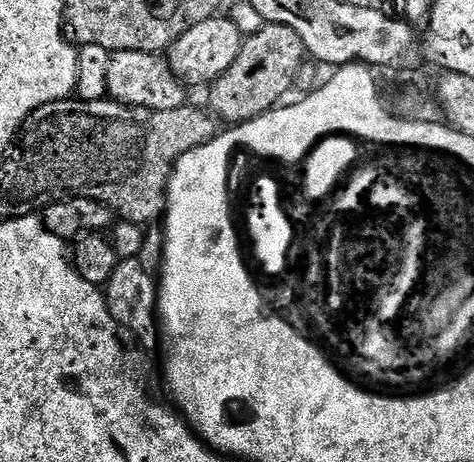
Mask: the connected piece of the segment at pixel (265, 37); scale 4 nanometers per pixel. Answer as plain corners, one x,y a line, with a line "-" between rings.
269,23
261,27
263,29
256,30
251,37
249,34
243,40
240,55
236,55
236,63
232,63
232,67
228,67
228,71
216,78
208,89
209,108
213,116
219,122
227,121
225,124
230,127
243,125
275,108
283,100
281,97
290,88
295,88
300,67
308,57
300,35
296,35
292,27

